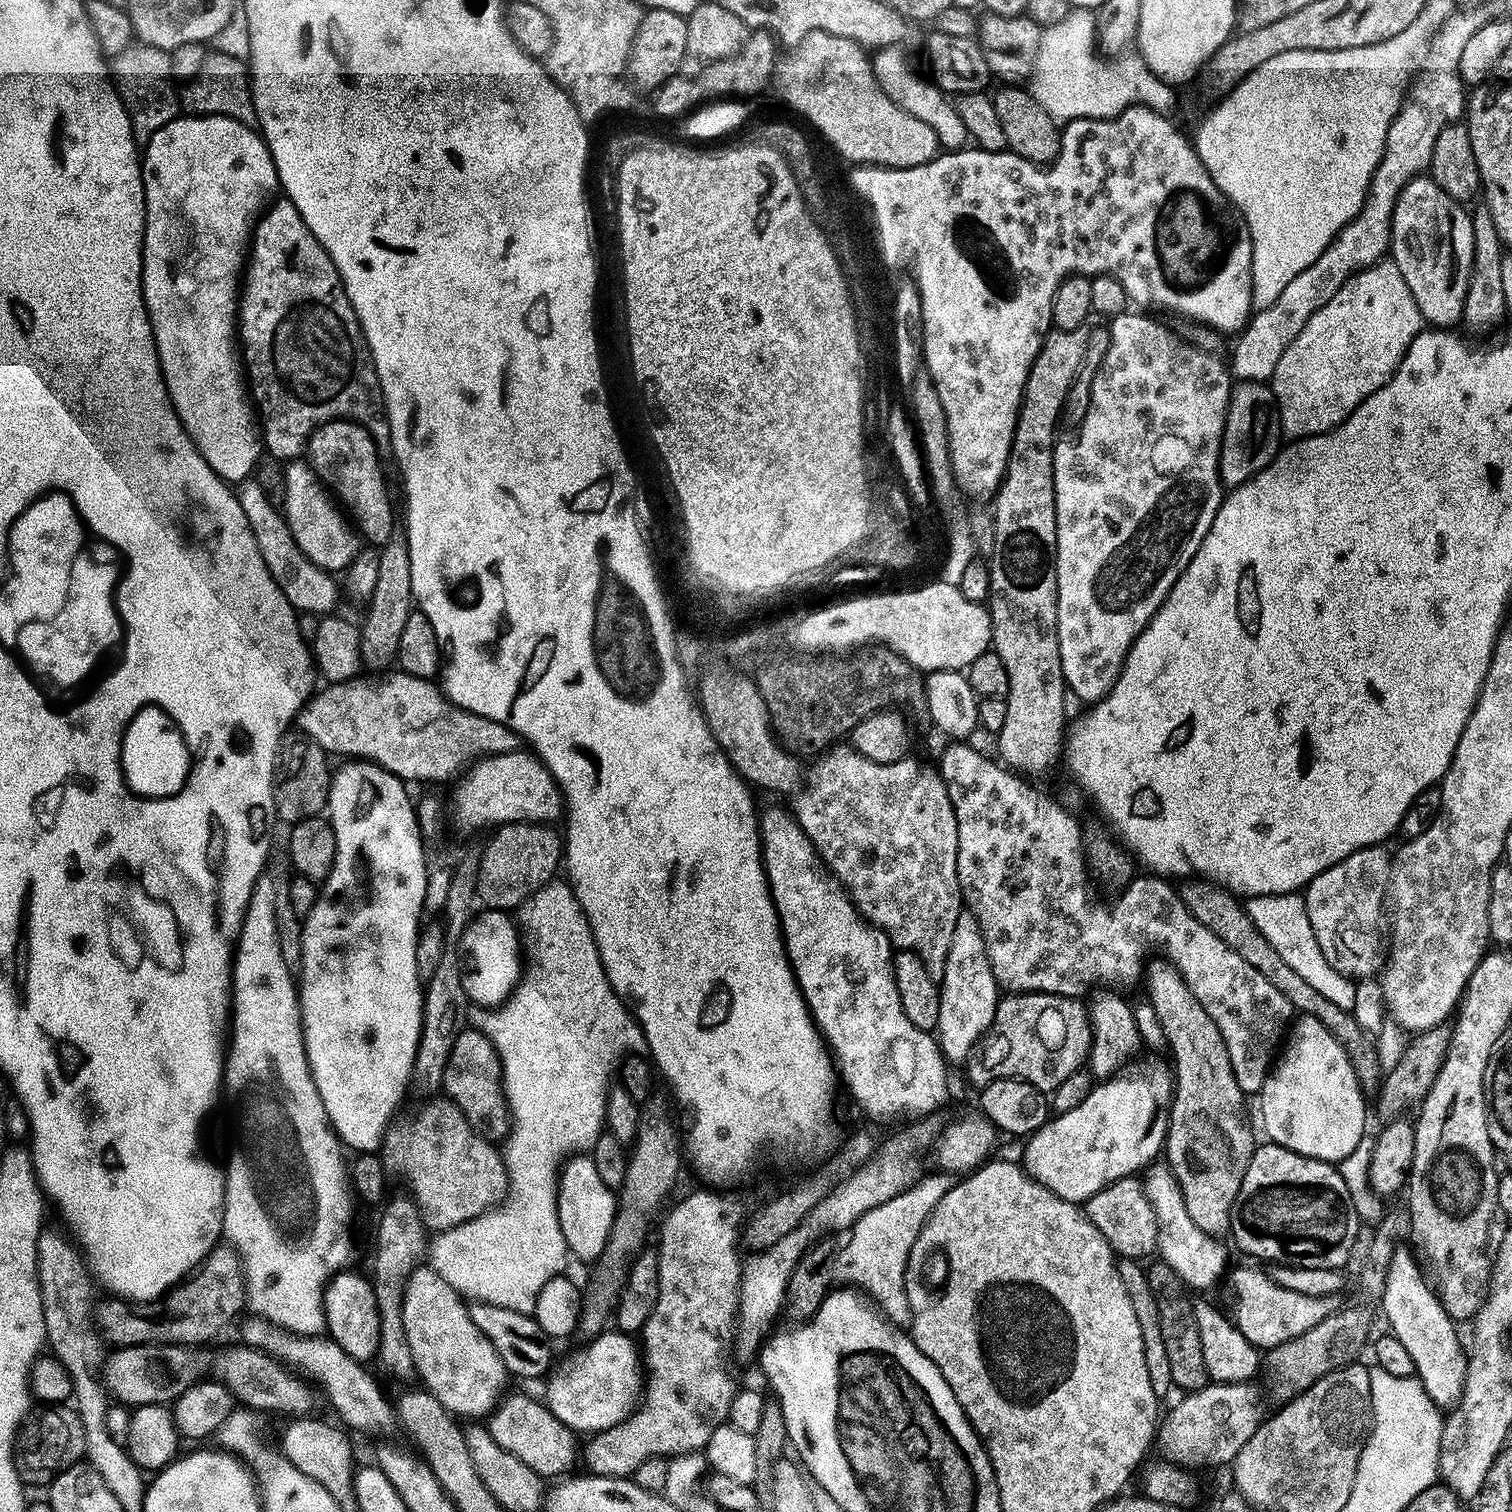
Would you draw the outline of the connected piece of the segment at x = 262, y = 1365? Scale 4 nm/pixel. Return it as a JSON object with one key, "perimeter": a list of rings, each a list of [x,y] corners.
{"perimeter":[[[236,1342],[233,1348],[224,1348],[220,1353],[213,1355],[210,1360],[210,1372],[220,1383],[225,1384],[237,1405],[245,1409],[264,1414],[266,1412],[289,1412],[289,1417],[304,1418],[309,1415],[312,1408],[312,1392],[296,1377],[291,1376],[289,1369],[277,1357],[261,1352],[258,1348],[249,1348],[243,1342]]]}

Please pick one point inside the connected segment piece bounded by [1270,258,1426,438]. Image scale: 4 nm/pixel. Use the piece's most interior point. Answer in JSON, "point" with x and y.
{"point":[1353,344]}

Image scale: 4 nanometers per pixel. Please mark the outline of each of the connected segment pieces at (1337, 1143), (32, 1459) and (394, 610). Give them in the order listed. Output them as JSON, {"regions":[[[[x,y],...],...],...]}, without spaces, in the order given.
{"regions":[[[[1301,1015],[1291,1025],[1282,1055],[1264,1079],[1258,1099],[1260,1116],[1268,1131],[1267,1139],[1303,1156],[1339,1162],[1365,1137],[1366,1097],[1360,1089],[1350,1058],[1322,1022],[1312,1016]]],[[[36,1406],[24,1415],[14,1445],[16,1473],[25,1485],[51,1485],[60,1473],[85,1459],[84,1431],[75,1407]]],[[[393,535],[378,552],[376,561],[378,578],[367,601],[368,613],[364,616],[364,625],[358,628],[360,645],[360,662],[365,669],[384,668],[396,660],[396,651],[402,638],[402,626],[406,626],[406,618],[414,610],[412,587],[410,586],[410,554],[408,541],[403,535]]]]}

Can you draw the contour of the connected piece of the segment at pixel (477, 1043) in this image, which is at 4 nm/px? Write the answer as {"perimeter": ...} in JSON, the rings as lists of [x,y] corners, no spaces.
{"perimeter":[[[465,1027],[464,1031],[458,1034],[458,1038],[454,1038],[454,1050],[450,1050],[450,1062],[446,1062],[442,1092],[456,1104],[466,1122],[470,1122],[470,1126],[482,1138],[500,1142],[508,1135],[510,1117],[508,1099],[504,1096],[500,1059],[490,1038],[477,1032],[475,1027]]]}

